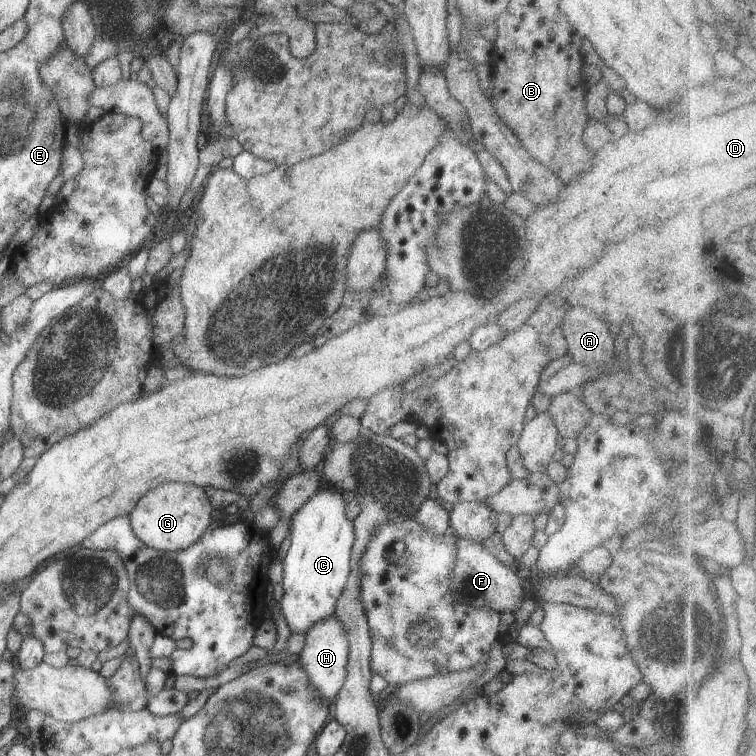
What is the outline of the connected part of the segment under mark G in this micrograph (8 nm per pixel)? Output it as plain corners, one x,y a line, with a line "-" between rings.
167,482
156,486
148,494
142,496
138,500
136,508
128,515
131,520
132,530
143,545
162,552
172,552
188,548
206,532
206,529
210,527
213,521
212,511
214,510
211,499
208,498
205,488
200,488
195,484

